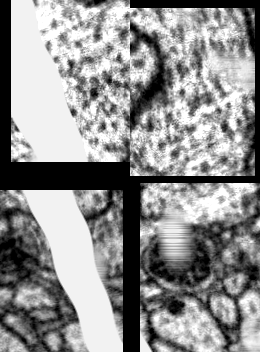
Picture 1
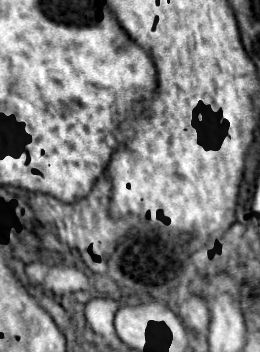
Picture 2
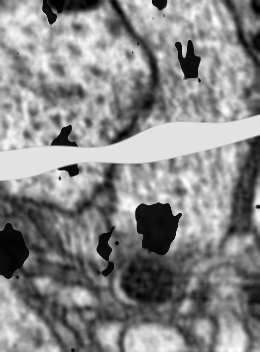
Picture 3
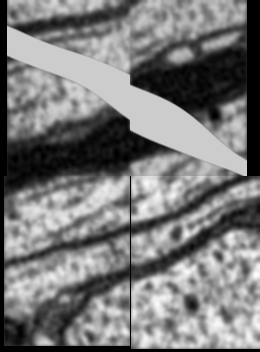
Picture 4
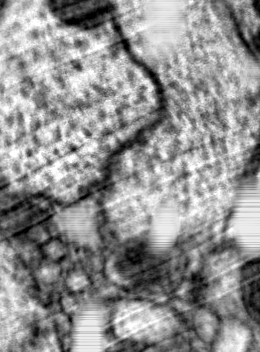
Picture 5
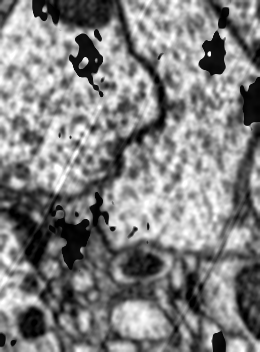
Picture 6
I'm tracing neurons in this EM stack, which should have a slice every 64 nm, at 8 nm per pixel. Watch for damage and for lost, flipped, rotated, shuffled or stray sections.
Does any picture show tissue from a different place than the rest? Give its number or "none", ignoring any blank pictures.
4

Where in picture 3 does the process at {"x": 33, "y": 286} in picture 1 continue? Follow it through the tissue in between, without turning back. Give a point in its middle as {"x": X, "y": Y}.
{"x": 70, "y": 297}

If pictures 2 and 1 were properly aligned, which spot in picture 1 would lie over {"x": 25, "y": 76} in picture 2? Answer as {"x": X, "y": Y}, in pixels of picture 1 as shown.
{"x": 61, "y": 57}

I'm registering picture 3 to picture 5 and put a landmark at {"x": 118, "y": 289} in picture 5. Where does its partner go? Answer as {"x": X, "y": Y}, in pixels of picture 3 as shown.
{"x": 126, "y": 308}

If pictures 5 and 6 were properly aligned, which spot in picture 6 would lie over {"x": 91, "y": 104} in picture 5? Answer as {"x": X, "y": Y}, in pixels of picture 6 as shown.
{"x": 94, "y": 100}

